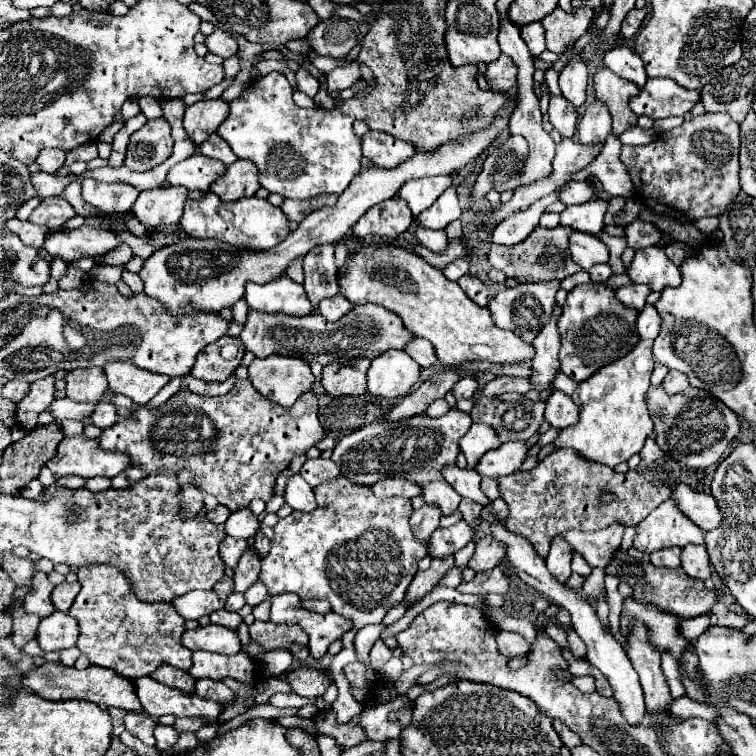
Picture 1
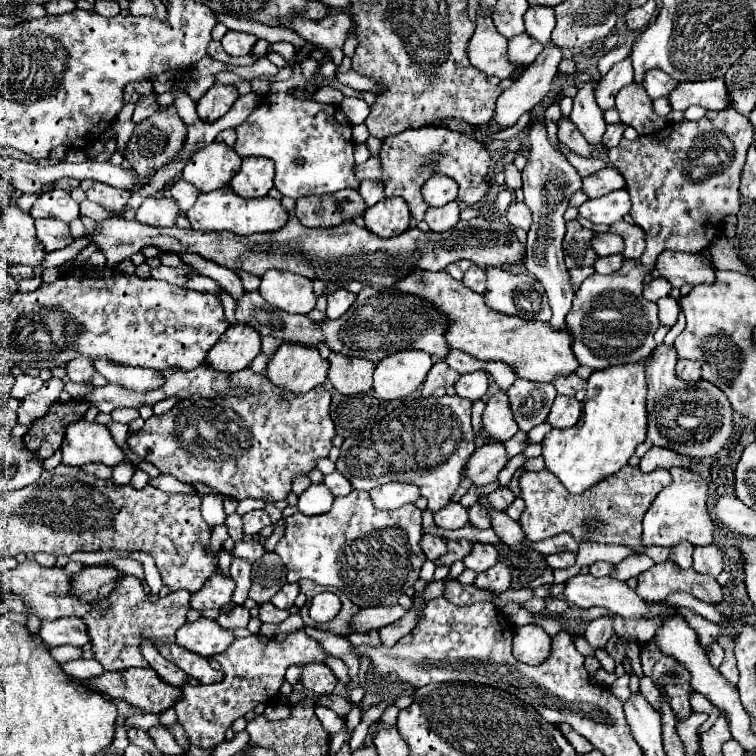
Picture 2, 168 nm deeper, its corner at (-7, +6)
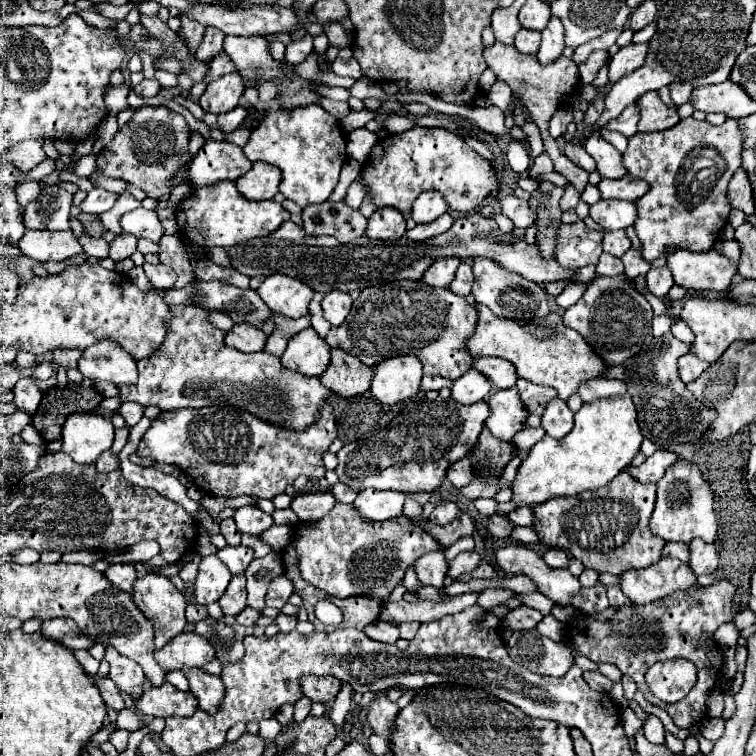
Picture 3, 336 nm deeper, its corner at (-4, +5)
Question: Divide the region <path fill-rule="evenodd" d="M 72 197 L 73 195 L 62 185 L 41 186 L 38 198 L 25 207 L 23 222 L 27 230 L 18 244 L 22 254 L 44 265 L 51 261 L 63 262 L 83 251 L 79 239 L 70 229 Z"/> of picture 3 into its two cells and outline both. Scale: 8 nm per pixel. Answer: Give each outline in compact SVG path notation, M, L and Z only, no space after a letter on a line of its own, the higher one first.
M62 185L41 186L38 198L25 207L24 227L29 230L68 230L72 197Z
M29 230L18 244L22 254L44 265L46 262L63 262L83 251L74 232L68 230Z

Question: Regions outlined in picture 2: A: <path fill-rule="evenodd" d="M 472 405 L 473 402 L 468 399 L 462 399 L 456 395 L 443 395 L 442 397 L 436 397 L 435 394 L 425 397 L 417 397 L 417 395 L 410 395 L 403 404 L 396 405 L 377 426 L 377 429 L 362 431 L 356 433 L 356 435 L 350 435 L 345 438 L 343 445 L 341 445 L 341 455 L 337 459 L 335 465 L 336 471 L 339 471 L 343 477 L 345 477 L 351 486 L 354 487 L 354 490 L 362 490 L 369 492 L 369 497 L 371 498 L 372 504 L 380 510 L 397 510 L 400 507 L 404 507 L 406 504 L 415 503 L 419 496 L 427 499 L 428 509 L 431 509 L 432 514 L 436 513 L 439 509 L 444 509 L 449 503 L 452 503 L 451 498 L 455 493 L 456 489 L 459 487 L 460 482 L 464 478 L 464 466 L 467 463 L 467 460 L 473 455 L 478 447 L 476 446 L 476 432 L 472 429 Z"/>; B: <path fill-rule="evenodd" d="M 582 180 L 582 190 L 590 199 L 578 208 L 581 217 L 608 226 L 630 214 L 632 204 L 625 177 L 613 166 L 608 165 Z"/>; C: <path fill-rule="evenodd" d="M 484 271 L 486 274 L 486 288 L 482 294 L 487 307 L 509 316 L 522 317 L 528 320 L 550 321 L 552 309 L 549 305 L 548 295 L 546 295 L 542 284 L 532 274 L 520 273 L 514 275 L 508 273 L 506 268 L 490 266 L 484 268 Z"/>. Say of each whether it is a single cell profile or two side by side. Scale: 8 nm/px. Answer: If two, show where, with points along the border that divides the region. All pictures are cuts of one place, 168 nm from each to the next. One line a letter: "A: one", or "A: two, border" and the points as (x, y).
A: two, border (367, 491), (374, 486), (389, 481), (402, 481), (414, 484), (419, 489), (420, 495)
B: two, border (625, 189), (619, 188), (605, 195), (590, 198)
C: one

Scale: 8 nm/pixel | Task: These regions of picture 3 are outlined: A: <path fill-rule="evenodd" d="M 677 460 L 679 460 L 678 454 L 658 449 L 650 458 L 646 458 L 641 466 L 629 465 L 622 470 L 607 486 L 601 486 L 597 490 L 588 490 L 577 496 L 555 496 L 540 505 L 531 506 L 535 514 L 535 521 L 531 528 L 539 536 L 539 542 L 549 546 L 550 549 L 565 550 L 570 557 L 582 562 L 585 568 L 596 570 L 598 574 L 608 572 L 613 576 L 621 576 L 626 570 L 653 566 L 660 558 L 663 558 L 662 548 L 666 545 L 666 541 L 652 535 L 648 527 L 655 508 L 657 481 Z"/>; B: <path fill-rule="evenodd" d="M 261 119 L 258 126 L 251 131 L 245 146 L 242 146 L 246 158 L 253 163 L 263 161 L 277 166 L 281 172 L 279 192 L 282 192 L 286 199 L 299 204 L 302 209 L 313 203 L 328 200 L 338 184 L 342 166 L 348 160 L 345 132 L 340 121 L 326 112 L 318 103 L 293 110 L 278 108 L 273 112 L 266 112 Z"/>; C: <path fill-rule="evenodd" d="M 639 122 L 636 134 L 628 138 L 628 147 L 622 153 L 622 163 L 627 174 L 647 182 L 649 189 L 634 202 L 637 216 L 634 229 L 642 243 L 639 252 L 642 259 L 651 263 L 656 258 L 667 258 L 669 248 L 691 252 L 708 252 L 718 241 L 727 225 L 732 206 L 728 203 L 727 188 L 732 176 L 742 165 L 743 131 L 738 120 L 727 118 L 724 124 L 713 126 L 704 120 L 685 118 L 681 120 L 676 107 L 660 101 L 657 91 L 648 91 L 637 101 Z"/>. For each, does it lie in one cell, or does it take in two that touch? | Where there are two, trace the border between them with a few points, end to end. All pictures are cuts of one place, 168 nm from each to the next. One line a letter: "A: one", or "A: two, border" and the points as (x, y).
A: two, border (625, 468), (636, 480), (643, 482), (654, 481), (656, 483)
B: one
C: two, border (680, 119), (670, 127), (658, 131), (637, 131)

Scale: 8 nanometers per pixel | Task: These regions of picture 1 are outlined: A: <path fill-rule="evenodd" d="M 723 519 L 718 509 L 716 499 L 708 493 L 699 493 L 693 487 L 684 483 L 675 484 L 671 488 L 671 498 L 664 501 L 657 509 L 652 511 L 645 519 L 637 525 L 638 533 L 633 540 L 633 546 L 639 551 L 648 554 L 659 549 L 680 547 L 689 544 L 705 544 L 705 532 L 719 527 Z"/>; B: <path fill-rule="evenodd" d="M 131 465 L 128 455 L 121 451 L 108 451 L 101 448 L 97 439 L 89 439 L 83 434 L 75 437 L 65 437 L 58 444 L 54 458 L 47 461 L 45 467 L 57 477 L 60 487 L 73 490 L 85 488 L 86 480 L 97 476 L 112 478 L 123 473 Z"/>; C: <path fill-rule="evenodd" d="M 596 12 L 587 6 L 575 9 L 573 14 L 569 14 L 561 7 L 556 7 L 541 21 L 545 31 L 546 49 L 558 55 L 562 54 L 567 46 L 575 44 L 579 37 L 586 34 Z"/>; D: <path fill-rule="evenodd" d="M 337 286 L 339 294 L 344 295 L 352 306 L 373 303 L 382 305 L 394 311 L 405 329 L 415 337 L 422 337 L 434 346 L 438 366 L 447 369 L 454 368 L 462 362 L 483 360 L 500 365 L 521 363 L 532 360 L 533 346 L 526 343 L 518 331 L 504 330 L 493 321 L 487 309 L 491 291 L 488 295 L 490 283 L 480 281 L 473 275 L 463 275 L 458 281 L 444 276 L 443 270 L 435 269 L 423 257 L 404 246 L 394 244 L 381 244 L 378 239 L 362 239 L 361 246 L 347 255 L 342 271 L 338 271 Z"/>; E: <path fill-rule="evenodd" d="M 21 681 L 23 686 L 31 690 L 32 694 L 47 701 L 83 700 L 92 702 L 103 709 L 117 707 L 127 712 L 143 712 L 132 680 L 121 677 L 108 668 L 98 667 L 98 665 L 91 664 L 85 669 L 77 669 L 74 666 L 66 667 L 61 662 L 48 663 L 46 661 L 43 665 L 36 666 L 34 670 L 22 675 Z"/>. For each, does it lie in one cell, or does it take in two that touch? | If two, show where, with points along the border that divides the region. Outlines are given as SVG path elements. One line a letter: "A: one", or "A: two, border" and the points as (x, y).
A: two, border (671, 497), (675, 504), (704, 532)
B: two, border (57, 477), (59, 475), (76, 474), (85, 480)
C: one
D: two, border (457, 281), (457, 284), (468, 297), (480, 306), (486, 307)
E: one

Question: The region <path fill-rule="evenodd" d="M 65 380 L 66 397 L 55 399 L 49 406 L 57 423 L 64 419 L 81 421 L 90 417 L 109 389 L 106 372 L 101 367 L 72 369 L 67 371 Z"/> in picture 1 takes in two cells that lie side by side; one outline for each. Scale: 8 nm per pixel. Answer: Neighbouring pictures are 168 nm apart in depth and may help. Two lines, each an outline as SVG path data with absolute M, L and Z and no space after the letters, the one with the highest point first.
M101 367L72 369L66 375L66 397L72 402L95 403L109 389L106 372Z
M64 397L63 399L55 399L49 408L50 411L52 411L52 417L59 423L64 419L76 419L76 421L81 421L85 417L90 417L93 408L96 408L96 404L72 402L68 397Z

